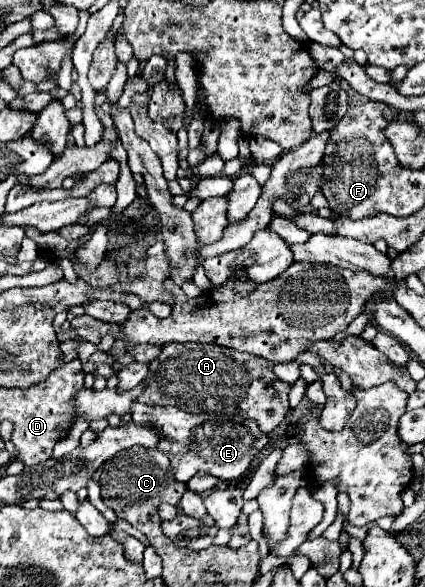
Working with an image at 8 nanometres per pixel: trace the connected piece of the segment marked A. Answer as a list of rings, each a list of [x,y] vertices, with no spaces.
[[[166,344],[162,346],[160,356],[156,356],[150,364],[148,364],[148,376],[146,380],[142,380],[142,384],[138,384],[134,390],[128,392],[118,392],[118,390],[88,390],[82,388],[80,394],[74,400],[76,406],[76,416],[84,416],[86,420],[94,420],[94,418],[106,418],[108,414],[118,414],[124,416],[130,412],[130,404],[134,400],[148,404],[148,406],[176,406],[184,412],[208,412],[208,414],[240,414],[242,418],[254,420],[258,424],[258,428],[264,434],[270,434],[290,412],[290,404],[288,404],[288,392],[290,392],[290,384],[278,380],[272,372],[272,362],[260,358],[260,356],[252,356],[246,352],[238,352],[238,350],[230,350],[230,348],[222,348],[222,346],[214,346],[214,344]]]

